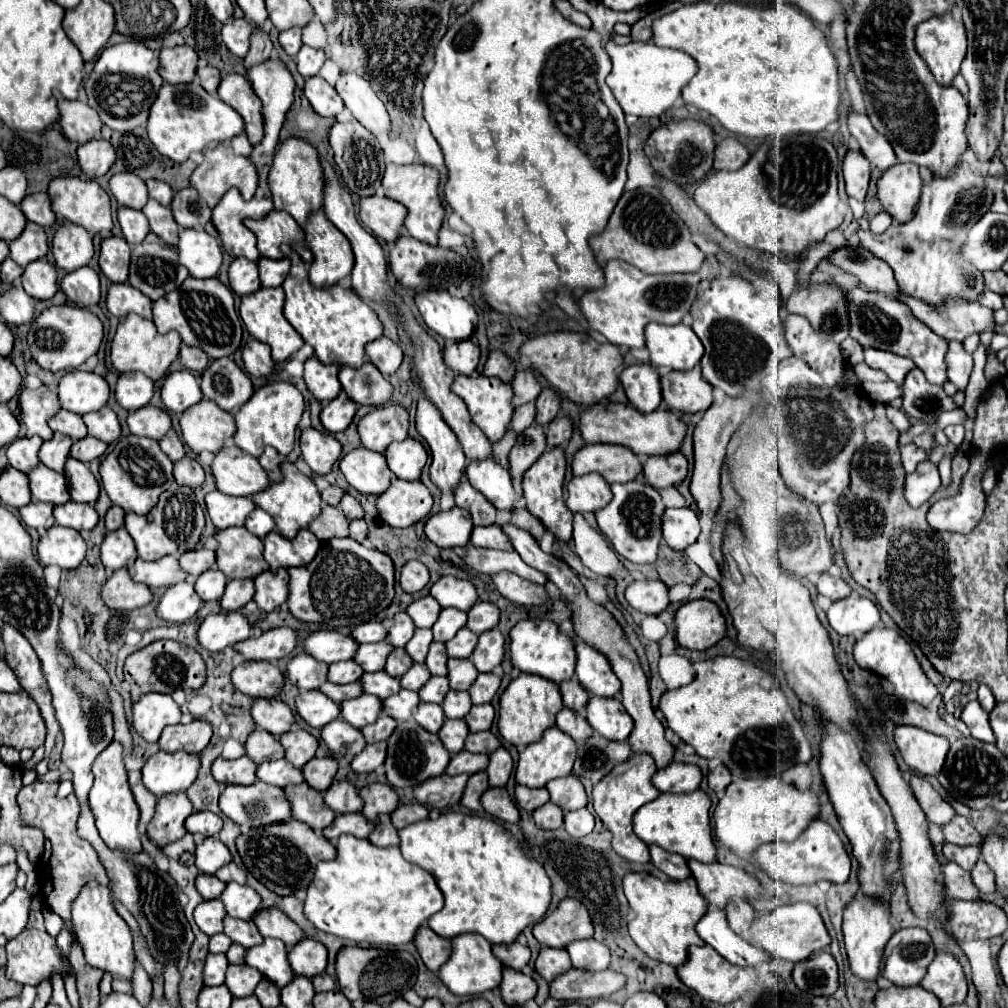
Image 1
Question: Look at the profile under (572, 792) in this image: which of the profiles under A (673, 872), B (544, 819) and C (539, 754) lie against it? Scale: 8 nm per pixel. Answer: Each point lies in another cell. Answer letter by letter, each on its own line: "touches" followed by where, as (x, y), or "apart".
A: apart
B: touches (556, 805)
C: touches (557, 778)

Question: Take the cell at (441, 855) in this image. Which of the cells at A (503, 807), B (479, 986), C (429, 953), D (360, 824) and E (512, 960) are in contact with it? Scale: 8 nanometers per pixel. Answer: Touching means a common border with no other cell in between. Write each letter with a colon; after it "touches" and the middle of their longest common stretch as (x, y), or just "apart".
A: touches (494, 818)
B: touches (476, 933)
C: touches (436, 932)
D: apart
E: touches (503, 943)

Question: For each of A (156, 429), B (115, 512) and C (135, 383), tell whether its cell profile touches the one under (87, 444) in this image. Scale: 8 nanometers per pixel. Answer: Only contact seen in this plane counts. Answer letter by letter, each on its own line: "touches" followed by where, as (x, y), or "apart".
A: apart
B: apart
C: apart

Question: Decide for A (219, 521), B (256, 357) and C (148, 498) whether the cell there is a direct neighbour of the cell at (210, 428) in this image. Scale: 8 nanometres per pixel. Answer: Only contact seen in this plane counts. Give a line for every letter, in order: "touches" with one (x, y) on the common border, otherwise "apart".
A: apart
B: apart
C: apart

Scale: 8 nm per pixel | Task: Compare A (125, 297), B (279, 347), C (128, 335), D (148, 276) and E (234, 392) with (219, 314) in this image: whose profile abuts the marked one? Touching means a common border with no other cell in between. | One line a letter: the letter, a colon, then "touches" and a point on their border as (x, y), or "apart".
A: touches (151, 311)
B: touches (241, 319)
C: touches (167, 331)
D: touches (171, 291)
E: touches (219, 358)

